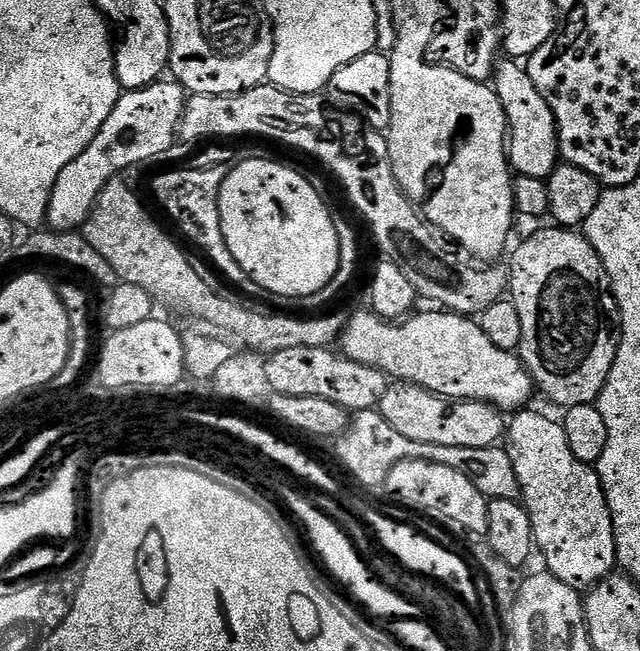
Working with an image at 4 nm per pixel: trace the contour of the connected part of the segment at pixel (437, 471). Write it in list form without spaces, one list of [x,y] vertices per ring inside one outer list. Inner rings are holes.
[[[407,460],[398,462],[394,470],[385,478],[383,491],[388,491],[392,500],[397,500],[404,508],[433,520],[436,524],[453,524],[461,528],[464,534],[488,535],[488,497],[466,478],[466,474],[458,474],[450,466],[438,466],[438,462],[422,462],[421,460]]]

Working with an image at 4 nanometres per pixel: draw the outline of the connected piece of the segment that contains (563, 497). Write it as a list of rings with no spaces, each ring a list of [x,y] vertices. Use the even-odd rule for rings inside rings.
[[[520,410],[507,421],[506,447],[510,462],[514,462],[514,474],[518,474],[520,500],[530,514],[532,539],[538,556],[544,559],[543,567],[552,573],[558,582],[577,590],[587,590],[602,582],[617,571],[614,526],[608,503],[600,485],[600,476],[595,467],[578,462],[566,442],[566,430],[559,419],[551,420],[540,412]]]

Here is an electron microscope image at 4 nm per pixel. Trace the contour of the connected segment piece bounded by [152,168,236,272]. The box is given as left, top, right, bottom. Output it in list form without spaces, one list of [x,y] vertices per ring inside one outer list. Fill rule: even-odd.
[[[176,168],[173,172],[164,172],[152,188],[156,191],[156,200],[164,207],[164,212],[212,259],[212,264],[220,272],[233,271],[236,268],[234,254],[224,244],[224,237],[218,234],[218,213],[216,200],[220,196],[220,183],[225,173],[208,168],[205,172],[191,172],[188,168]]]

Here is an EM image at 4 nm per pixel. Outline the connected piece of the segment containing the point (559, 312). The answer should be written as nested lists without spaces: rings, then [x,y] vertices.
[[[551,227],[538,229],[533,236],[526,237],[517,246],[516,253],[512,256],[512,272],[510,268],[510,299],[512,305],[518,310],[519,316],[522,317],[522,342],[518,349],[518,355],[524,361],[524,366],[528,369],[533,385],[538,389],[539,395],[541,392],[550,403],[557,404],[560,410],[567,410],[583,404],[596,404],[599,401],[600,392],[606,386],[606,378],[610,378],[610,366],[614,366],[614,358],[618,354],[620,311],[612,293],[612,283],[606,274],[606,266],[602,262],[602,258],[598,258],[594,246],[590,246],[588,237],[571,228]]]

